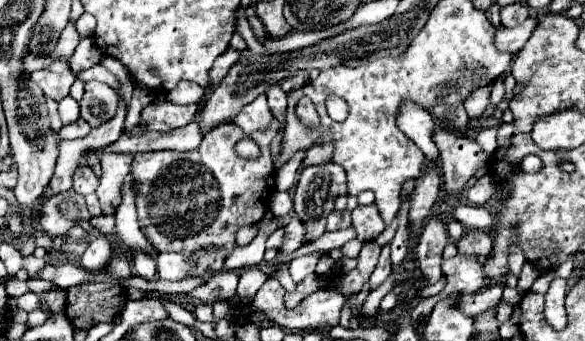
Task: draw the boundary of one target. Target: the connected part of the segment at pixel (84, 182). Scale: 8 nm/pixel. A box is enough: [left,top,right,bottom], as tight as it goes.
[74,165,98,195]

